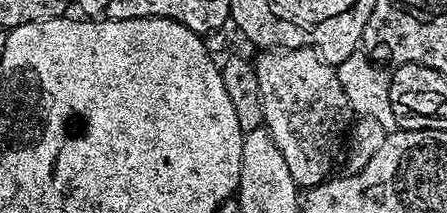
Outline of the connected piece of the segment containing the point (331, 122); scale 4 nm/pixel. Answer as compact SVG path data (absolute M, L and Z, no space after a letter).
M281 48L276 52L262 54L265 55L256 59L255 65L262 98L262 114L265 117L264 129L275 140L279 152L283 152L283 160L287 160L287 169L291 171L298 188L318 186L334 173L333 157L337 149L342 149L343 135L351 126L351 107L337 79L336 69L312 48Z

